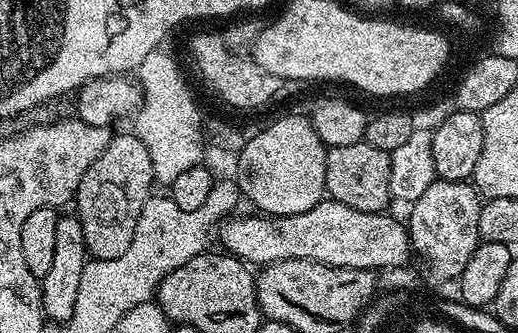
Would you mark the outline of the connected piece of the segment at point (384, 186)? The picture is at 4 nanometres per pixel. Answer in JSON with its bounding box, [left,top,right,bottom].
[325,141,391,213]

